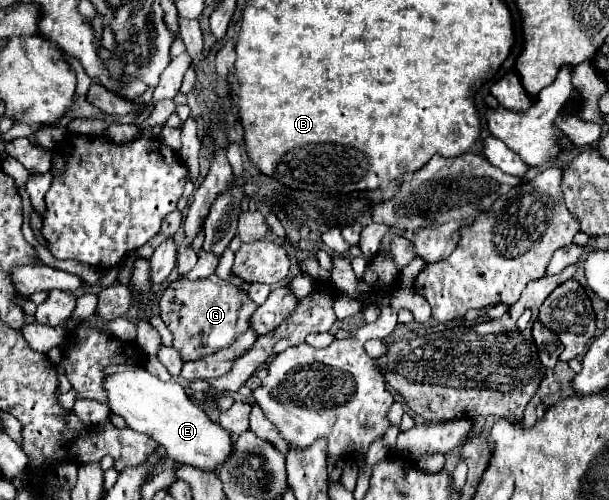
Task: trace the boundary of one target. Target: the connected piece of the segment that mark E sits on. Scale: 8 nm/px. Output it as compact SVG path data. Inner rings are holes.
M111 364L103 368L103 388L111 412L125 418L127 426L135 432L151 436L167 450L167 456L179 464L189 464L201 470L217 470L227 454L231 454L231 434L219 424L213 424L201 406L187 398L185 388L175 380L159 380L143 366Z

